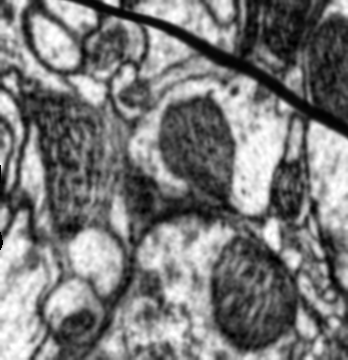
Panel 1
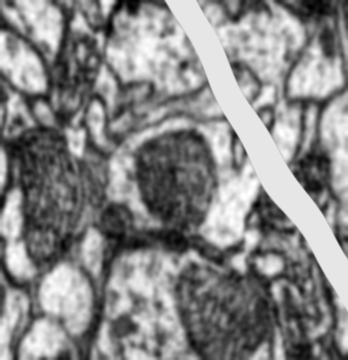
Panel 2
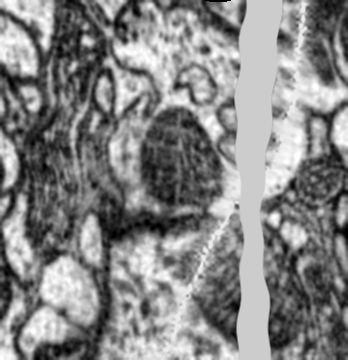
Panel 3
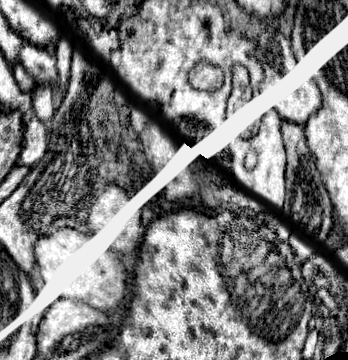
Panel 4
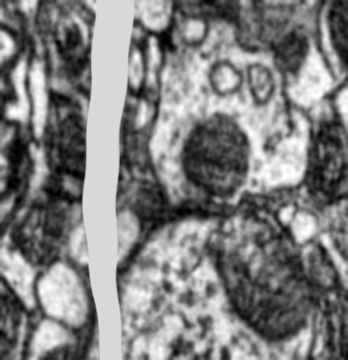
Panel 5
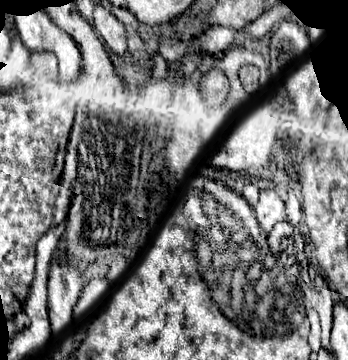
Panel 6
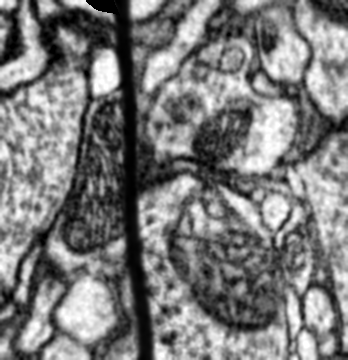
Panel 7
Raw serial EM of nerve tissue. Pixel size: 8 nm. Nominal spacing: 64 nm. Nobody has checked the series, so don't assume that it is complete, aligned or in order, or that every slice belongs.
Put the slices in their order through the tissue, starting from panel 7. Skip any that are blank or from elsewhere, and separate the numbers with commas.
7, 6, 5, 4, 3, 2, 1

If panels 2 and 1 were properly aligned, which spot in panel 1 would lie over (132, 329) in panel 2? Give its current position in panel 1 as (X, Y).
(160, 291)

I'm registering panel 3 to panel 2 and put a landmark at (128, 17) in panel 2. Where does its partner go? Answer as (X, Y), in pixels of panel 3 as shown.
(128, 8)

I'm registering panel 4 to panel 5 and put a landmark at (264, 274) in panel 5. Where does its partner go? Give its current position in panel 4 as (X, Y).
(266, 280)

